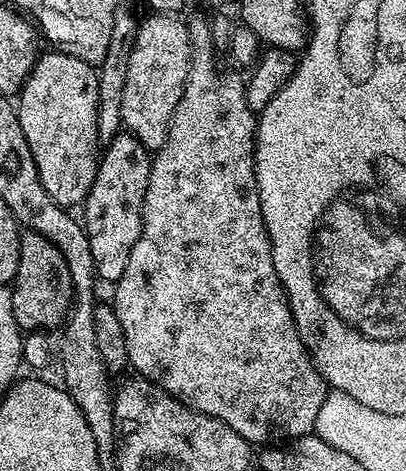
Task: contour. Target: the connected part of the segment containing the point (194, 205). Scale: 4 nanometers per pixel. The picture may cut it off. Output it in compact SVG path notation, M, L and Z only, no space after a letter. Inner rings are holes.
M198 18L188 26L190 32L190 71L188 72L188 80L184 92L180 96L180 104L176 104L176 112L172 112L172 120L165 127L166 139L162 142L162 147L159 148L158 154L153 155L150 163L150 179L148 180L148 188L144 196L144 204L142 205L142 231L136 240L136 244L132 248L132 252L128 256L128 268L124 268L124 276L120 276L120 280L116 284L115 296L112 301L112 307L116 316L120 320L120 325L124 330L124 342L127 344L127 356L129 365L138 369L135 370L141 377L147 378L149 382L155 382L161 390L166 390L176 400L180 400L185 406L191 406L196 412L212 416L216 420L220 420L224 424L228 424L228 428L232 428L232 432L236 432L240 437L245 438L251 444L257 442L266 442L262 444L278 444L283 440L293 440L303 438L305 434L311 433L316 424L316 416L320 414L320 404L324 404L328 387L326 381L322 378L322 373L314 366L314 361L310 359L310 353L304 348L304 344L298 335L298 329L294 323L294 317L290 311L289 304L286 303L286 293L280 284L280 276L276 276L276 266L272 264L272 248L268 240L268 232L266 225L262 219L260 212L260 196L258 195L258 185L256 184L256 176L254 175L254 135L256 133L256 114L250 110L248 100L246 99L246 82L243 75L225 74L224 71L218 70L218 62L214 59L214 42L210 39L210 26L204 19Z

